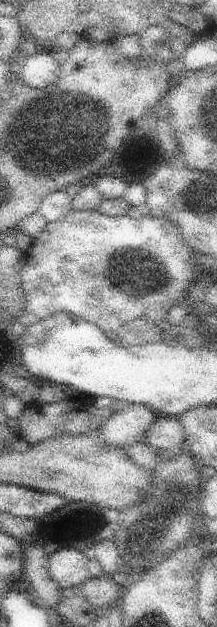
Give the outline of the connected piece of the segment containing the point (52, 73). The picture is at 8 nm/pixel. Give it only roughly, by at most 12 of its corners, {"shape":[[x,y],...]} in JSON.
{"shape":[[50,51],[24,56],[23,81],[44,90],[56,84],[61,64]]}

